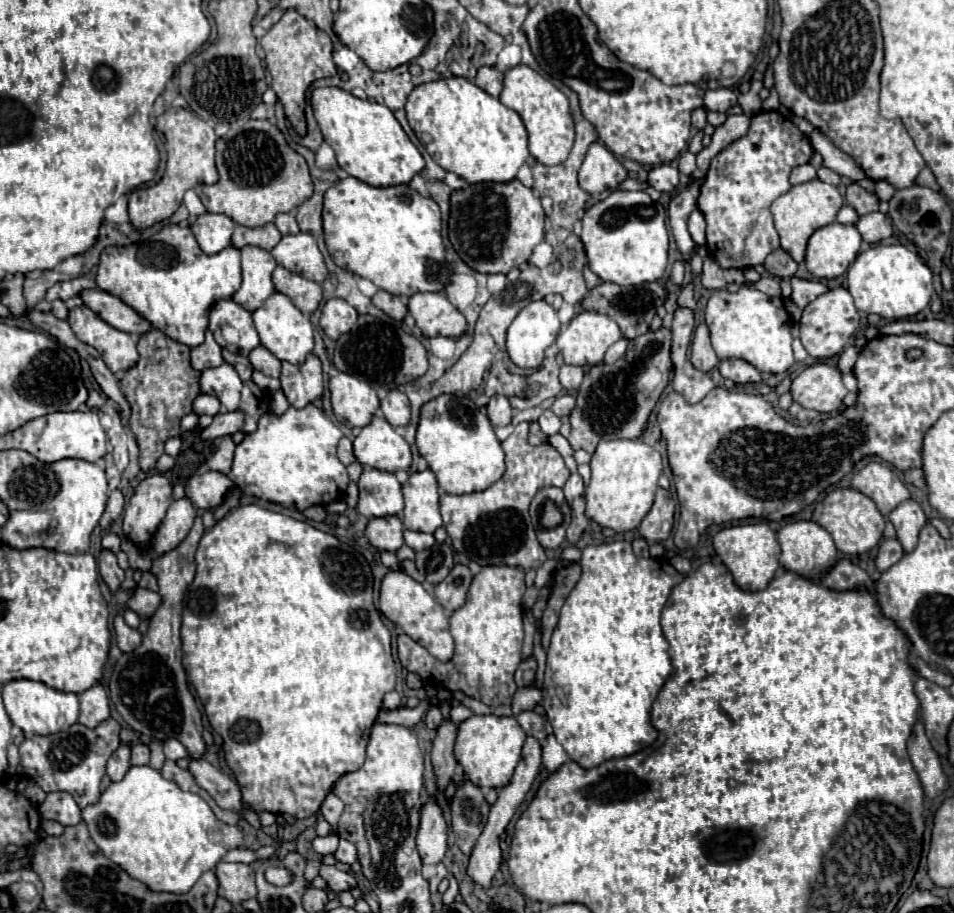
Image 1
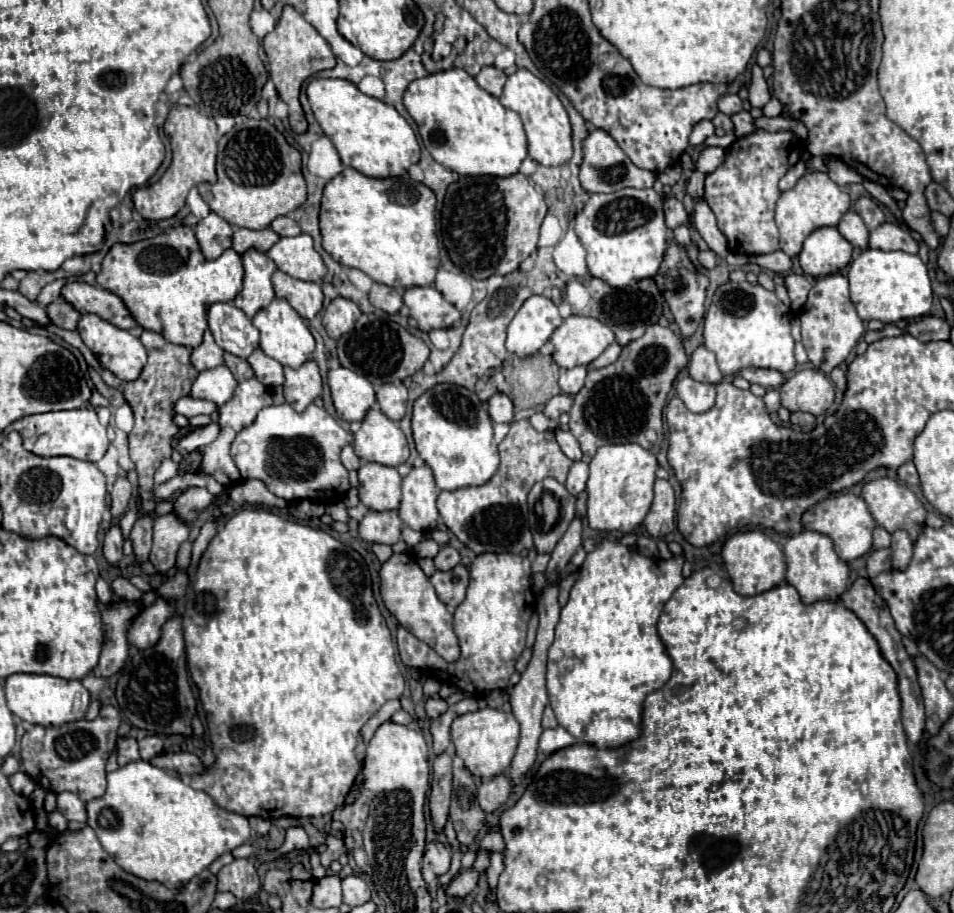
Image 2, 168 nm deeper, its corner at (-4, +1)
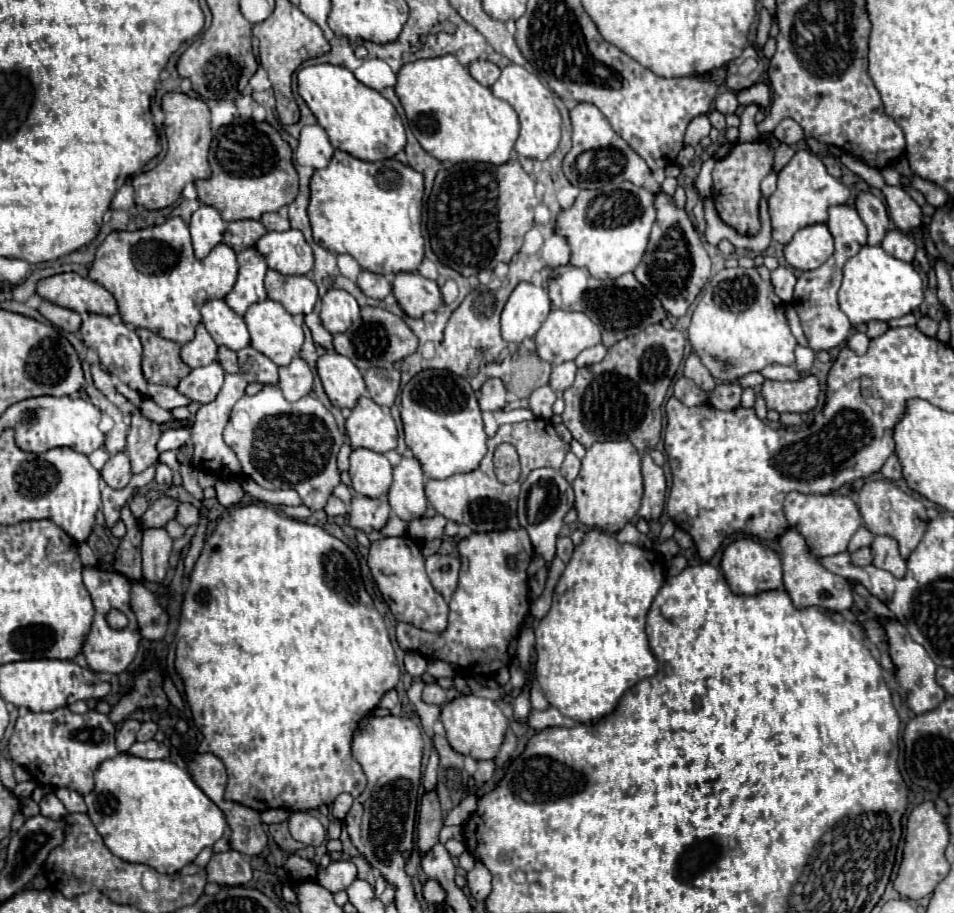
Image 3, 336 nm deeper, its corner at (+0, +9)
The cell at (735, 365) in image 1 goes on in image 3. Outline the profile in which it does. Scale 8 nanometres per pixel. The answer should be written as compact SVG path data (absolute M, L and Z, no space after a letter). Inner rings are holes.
M769 365L761 373L765 375L765 379L777 379L777 381L797 381L797 379L801 379L801 375L795 367L785 367L785 365Z

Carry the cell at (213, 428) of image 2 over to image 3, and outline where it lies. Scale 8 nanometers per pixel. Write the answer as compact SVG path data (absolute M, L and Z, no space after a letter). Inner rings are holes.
M179 427L179 429L167 429L163 431L159 443L157 443L157 451L169 451L169 449L179 449L181 445L185 445L185 441L189 439L189 429Z

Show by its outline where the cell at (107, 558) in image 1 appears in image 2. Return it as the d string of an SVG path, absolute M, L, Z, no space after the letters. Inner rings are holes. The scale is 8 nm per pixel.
M111 527L107 531L107 537L103 541L103 557L107 559L109 565L119 565L121 557L123 557L123 537L121 537L121 531L119 527Z

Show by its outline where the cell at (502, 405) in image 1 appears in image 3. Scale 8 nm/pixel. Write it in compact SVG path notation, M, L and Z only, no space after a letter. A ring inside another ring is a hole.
M487 379L481 387L481 397L479 397L479 405L481 411L499 411L505 407L505 385L501 379Z

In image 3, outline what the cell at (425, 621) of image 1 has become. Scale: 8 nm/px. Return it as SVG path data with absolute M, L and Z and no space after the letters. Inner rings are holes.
M403 535L403 537L385 537L379 541L373 541L369 547L367 563L379 591L383 593L397 621L411 623L431 633L441 633L447 627L449 607L445 599L433 589L425 573L425 559L421 555L421 549L411 537Z

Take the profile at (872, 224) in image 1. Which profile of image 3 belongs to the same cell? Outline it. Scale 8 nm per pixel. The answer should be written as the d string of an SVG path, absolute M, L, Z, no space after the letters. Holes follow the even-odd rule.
M893 229L893 231L887 231L881 247L891 255L891 257L897 257L905 263L913 263L915 259L915 243L909 239L909 235L901 233L899 229Z

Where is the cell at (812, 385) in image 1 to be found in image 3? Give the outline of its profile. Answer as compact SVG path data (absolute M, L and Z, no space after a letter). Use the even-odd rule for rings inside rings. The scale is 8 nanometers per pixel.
M801 377L799 381L769 381L761 385L761 395L767 409L777 413L809 413L817 405L819 383L811 377Z

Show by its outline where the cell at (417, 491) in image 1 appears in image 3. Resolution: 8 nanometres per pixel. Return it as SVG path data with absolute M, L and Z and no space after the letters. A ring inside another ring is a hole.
M403 457L399 465L393 467L393 483L387 491L391 511L407 523L419 519L427 509L423 487L425 475L421 463L415 457Z

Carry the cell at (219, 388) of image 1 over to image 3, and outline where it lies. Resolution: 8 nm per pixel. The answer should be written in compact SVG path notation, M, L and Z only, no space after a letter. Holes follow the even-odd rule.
M213 361L205 367L193 369L187 377L183 377L177 391L189 397L191 401L211 403L217 397L221 385L223 385L223 369L217 361Z

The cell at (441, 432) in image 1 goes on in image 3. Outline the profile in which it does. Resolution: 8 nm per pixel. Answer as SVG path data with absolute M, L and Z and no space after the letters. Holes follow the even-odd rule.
M425 369L401 391L401 421L405 443L421 463L425 477L445 479L477 469L487 449L479 403L465 377L441 369Z

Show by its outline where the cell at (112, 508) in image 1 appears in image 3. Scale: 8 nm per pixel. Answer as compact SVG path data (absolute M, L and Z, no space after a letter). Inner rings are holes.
M115 453L109 457L109 461L105 463L105 467L101 469L101 477L103 481L113 487L113 489L123 489L127 487L127 483L131 481L131 467L129 467L129 457L127 453Z

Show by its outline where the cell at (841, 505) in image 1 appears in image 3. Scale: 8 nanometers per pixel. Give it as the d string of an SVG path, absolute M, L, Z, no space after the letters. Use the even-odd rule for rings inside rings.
M789 493L785 499L785 517L789 521L789 527L805 537L807 547L817 553L819 557L825 555L837 555L847 549L849 539L861 525L861 515L857 505L843 495L801 495L801 493Z

